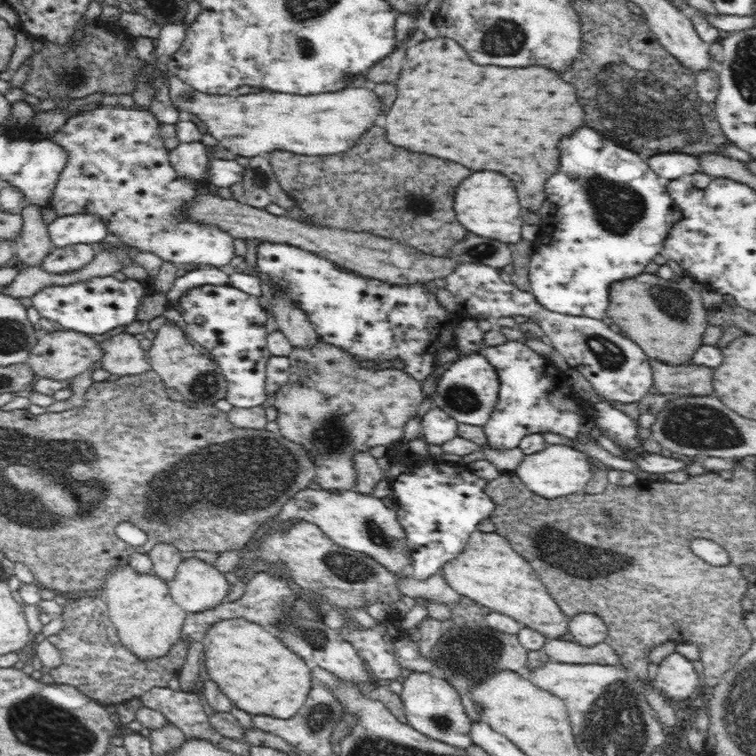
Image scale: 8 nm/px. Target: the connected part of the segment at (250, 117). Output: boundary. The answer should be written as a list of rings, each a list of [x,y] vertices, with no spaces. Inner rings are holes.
[[[176,76],[170,78],[170,97],[173,105],[181,113],[182,117],[188,118],[194,114],[200,122],[206,124],[207,133],[218,140],[218,144],[225,149],[234,152],[238,157],[252,158],[254,156],[267,156],[264,152],[274,150],[288,150],[294,154],[304,156],[336,155],[338,152],[350,150],[356,146],[358,138],[374,126],[376,118],[382,112],[382,102],[376,96],[376,92],[348,86],[338,92],[324,92],[322,96],[282,96],[280,92],[256,92],[256,94],[244,94],[240,96],[213,96],[192,89],[190,85],[180,81]]]

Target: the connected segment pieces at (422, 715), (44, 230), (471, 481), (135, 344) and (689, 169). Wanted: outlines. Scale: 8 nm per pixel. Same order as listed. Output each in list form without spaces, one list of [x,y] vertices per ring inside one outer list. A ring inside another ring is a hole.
[[[414,671],[404,680],[402,686],[399,698],[407,723],[414,730],[444,744],[456,745],[458,748],[467,748],[473,744],[470,738],[472,721],[464,709],[460,694],[448,681],[434,677],[430,673]]]
[[[24,205],[19,209],[22,215],[22,228],[14,240],[15,258],[27,267],[38,267],[50,254],[48,224],[42,221],[40,205]]]
[[[417,415],[406,422],[402,438],[404,443],[397,446],[400,461],[402,460],[404,465],[410,467],[410,470],[408,470],[408,473],[402,473],[390,480],[393,501],[396,505],[395,512],[406,536],[407,550],[410,550],[411,553],[414,578],[420,581],[439,574],[446,564],[457,559],[468,543],[470,534],[478,530],[479,524],[490,516],[493,508],[490,497],[483,490],[487,480],[474,475],[468,466],[439,464],[430,458],[422,460],[414,457],[415,454],[408,448],[408,441],[423,436],[422,419],[423,417]]]
[[[125,331],[100,343],[104,355],[101,368],[120,377],[139,375],[151,370],[151,358],[140,347],[140,341]]]
[[[661,153],[646,160],[659,177],[673,181],[701,171],[697,157],[687,153]]]

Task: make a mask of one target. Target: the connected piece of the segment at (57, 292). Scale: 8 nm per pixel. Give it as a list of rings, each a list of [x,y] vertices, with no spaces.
[[[112,276],[91,277],[68,285],[46,285],[38,291],[33,295],[32,303],[41,317],[59,322],[68,331],[87,335],[104,334],[118,326],[128,326],[135,321],[142,298],[154,292],[138,280],[120,281]]]

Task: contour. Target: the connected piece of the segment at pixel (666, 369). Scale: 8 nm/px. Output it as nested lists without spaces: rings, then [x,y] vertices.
[[[650,358],[649,363],[652,370],[652,385],[662,395],[670,393],[678,396],[716,396],[714,368],[694,364],[670,366],[668,363]]]

